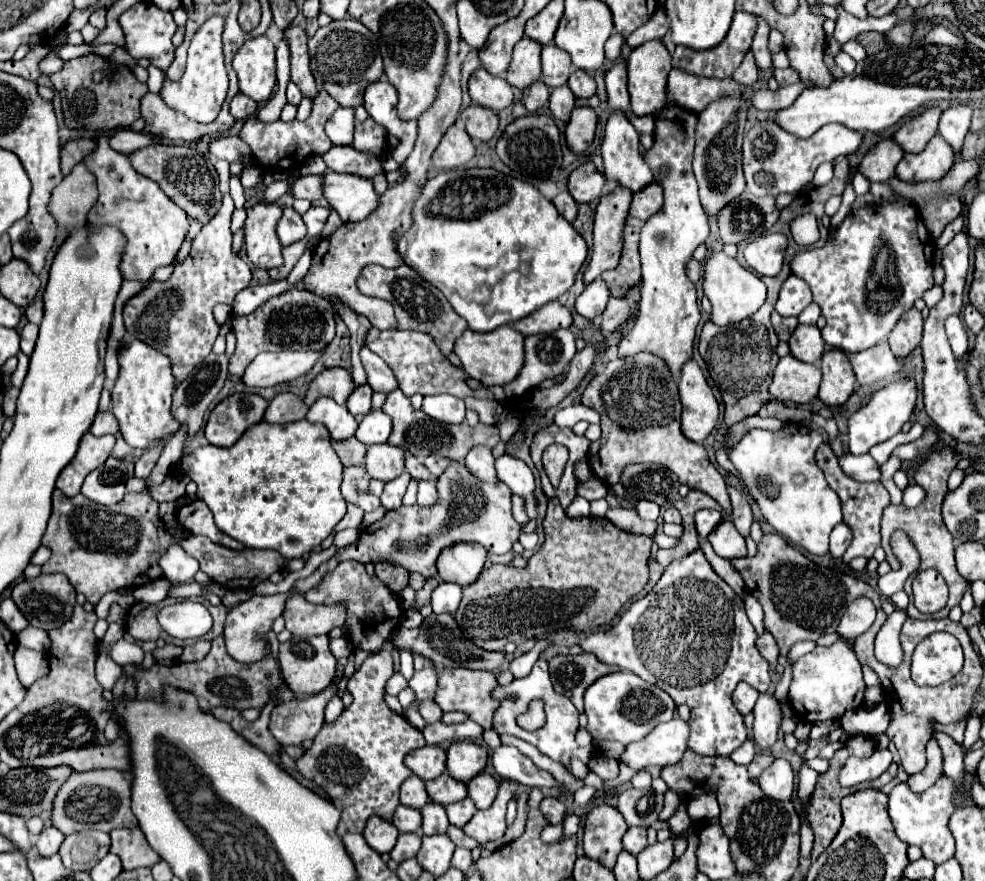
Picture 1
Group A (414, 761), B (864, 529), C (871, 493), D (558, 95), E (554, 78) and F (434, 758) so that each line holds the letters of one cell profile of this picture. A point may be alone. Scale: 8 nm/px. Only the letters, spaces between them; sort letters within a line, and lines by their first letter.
A F
B C
D
E

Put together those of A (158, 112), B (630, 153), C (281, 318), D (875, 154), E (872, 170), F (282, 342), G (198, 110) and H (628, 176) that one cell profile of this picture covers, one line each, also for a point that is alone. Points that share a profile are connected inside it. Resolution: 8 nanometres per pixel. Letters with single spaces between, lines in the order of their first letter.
A
B H
C F
D E
G

